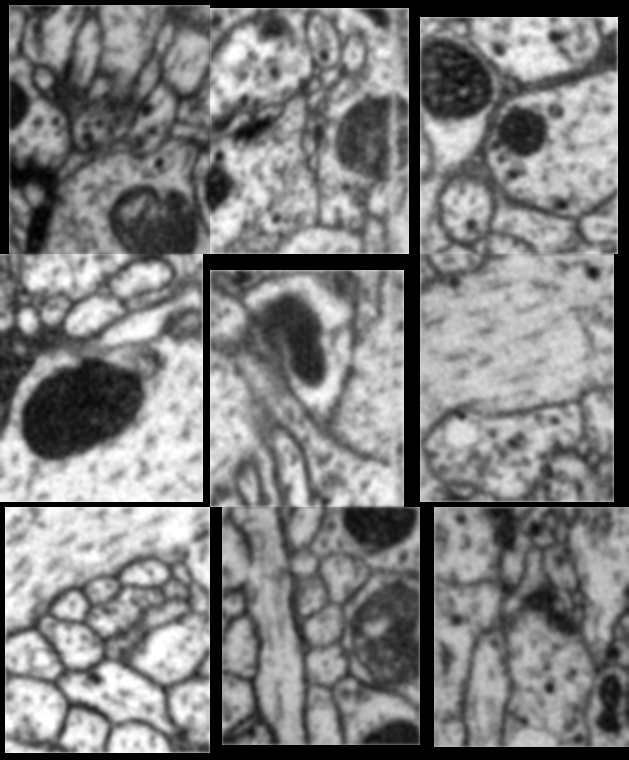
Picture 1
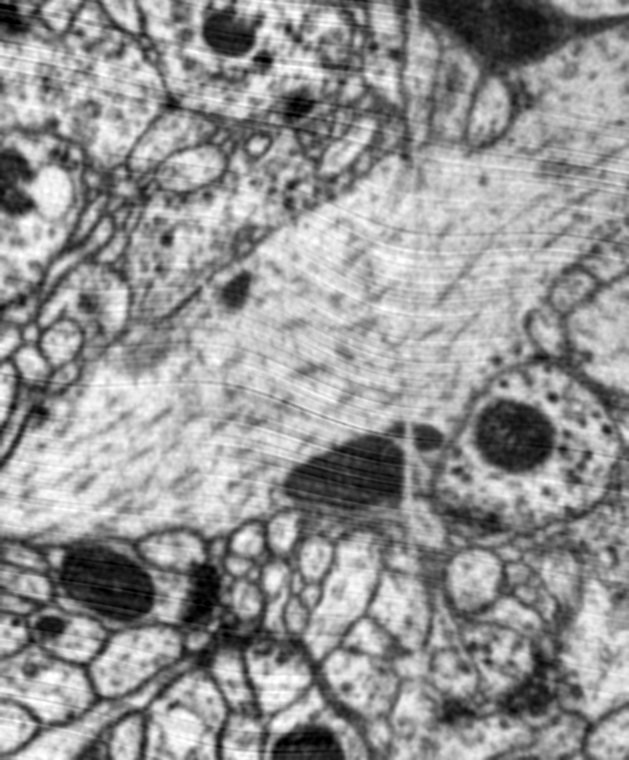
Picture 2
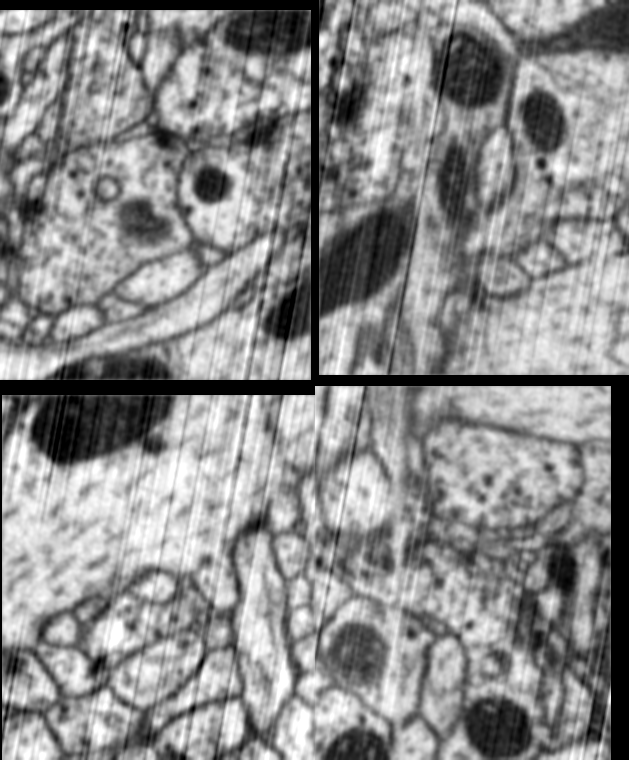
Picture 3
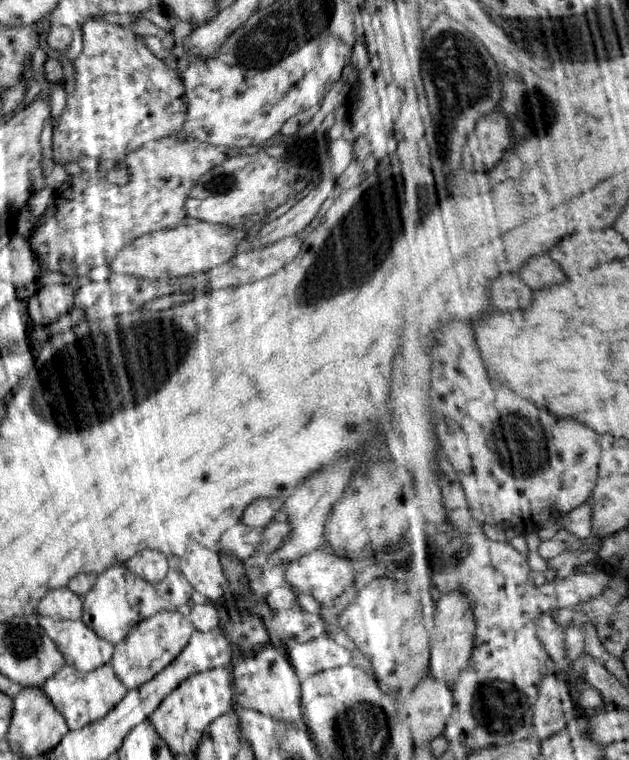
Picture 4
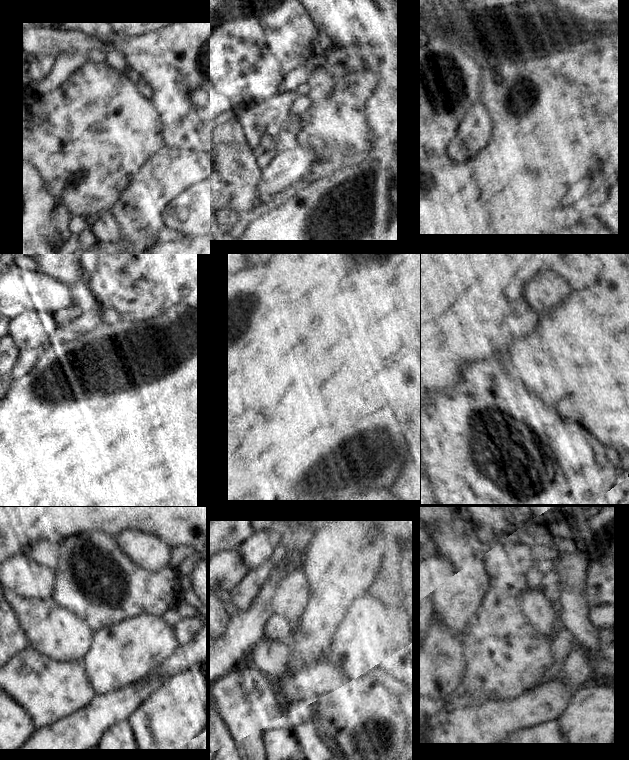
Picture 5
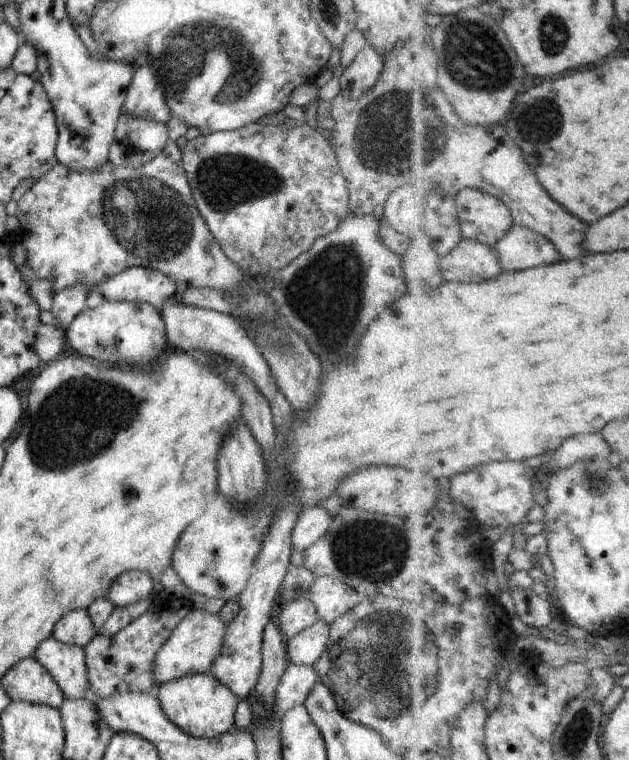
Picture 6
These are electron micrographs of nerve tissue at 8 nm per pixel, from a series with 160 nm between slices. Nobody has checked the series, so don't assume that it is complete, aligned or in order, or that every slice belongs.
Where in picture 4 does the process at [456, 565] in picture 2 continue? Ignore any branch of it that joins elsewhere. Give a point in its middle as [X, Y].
[455, 625]

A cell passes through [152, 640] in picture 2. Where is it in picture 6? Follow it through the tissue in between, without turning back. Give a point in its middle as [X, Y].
[191, 649]

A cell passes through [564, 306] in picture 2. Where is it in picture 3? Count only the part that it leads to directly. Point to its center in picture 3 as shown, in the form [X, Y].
[539, 260]

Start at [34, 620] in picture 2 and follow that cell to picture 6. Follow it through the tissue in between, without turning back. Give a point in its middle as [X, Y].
[66, 663]

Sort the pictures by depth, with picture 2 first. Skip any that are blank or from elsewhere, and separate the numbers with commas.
2, 5, 4, 3, 1, 6

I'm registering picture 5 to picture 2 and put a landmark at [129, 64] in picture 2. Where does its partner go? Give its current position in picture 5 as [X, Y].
[126, 110]

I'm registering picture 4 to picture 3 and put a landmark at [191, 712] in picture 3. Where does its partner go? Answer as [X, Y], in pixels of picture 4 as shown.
[183, 686]

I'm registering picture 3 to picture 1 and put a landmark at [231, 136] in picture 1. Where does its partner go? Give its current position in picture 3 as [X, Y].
[238, 138]

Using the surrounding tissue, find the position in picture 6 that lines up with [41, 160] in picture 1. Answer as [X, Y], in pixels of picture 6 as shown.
[29, 142]

